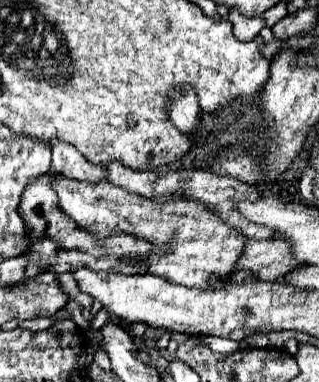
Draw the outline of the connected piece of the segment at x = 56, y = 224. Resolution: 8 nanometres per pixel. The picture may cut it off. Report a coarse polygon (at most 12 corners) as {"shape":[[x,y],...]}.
{"shape":[[48,184],[24,188],[18,212],[28,246],[54,240],[92,256],[144,256],[152,244],[128,234],[96,240],[76,228]]}

